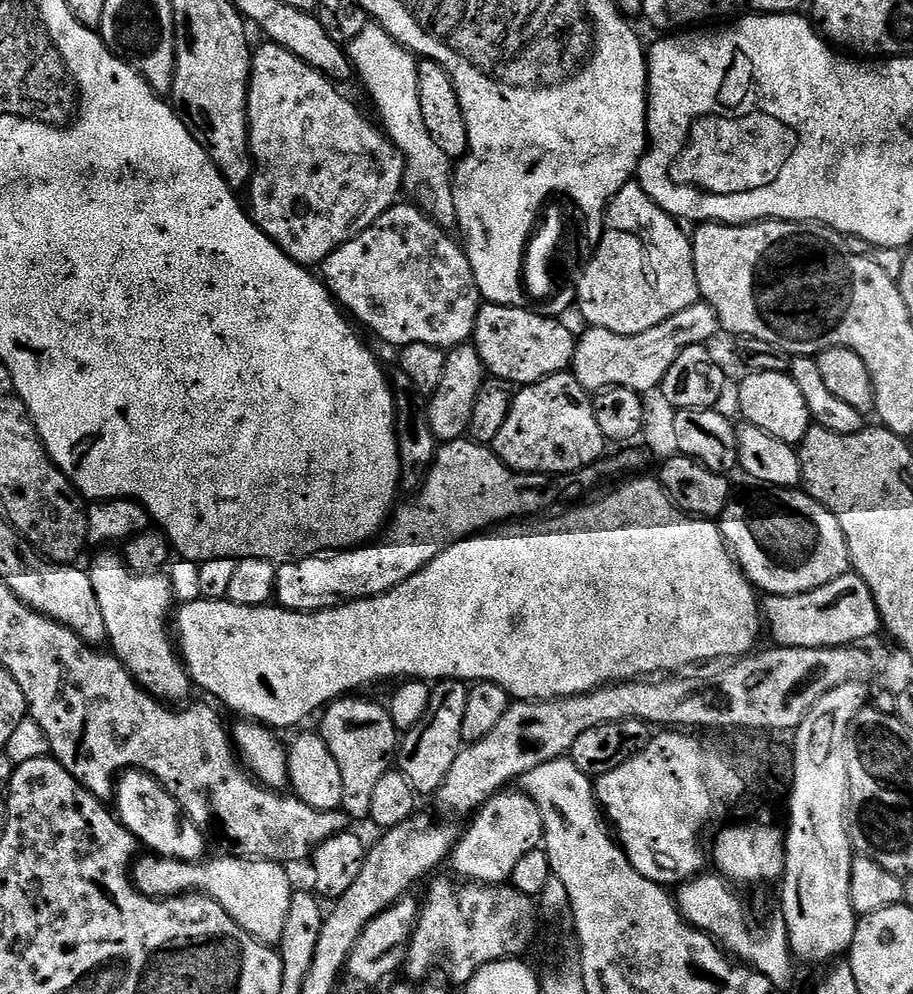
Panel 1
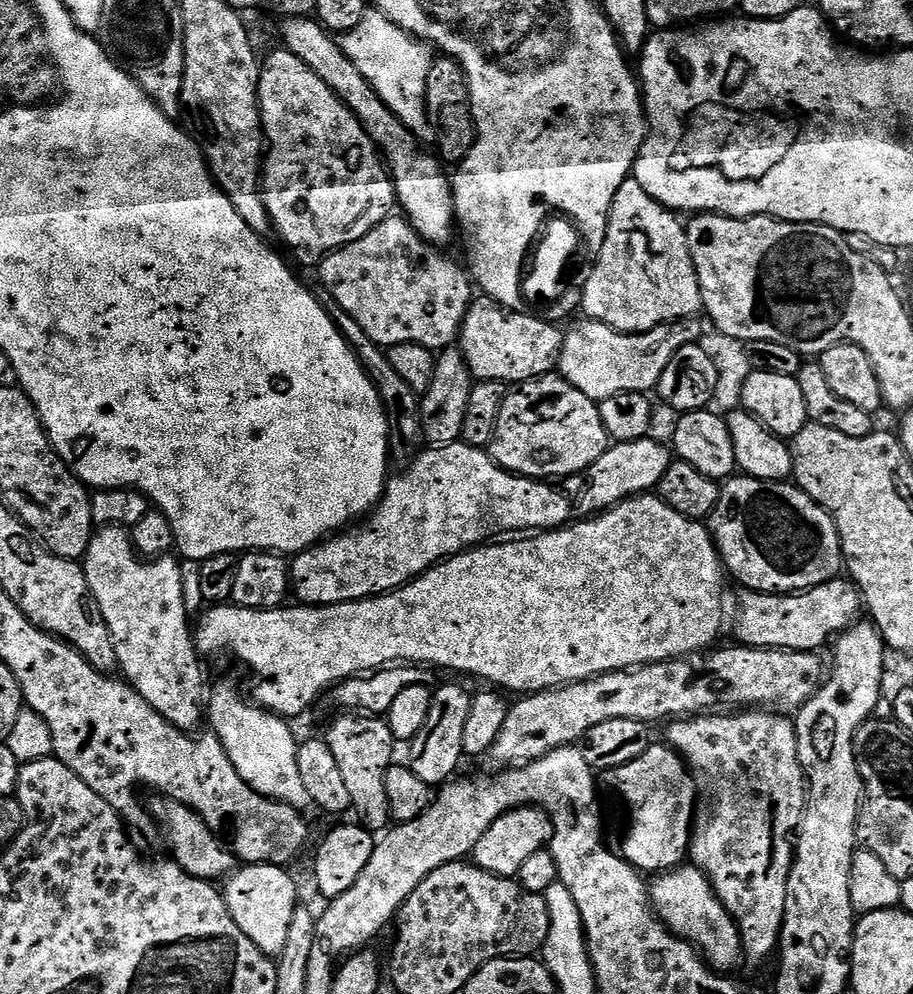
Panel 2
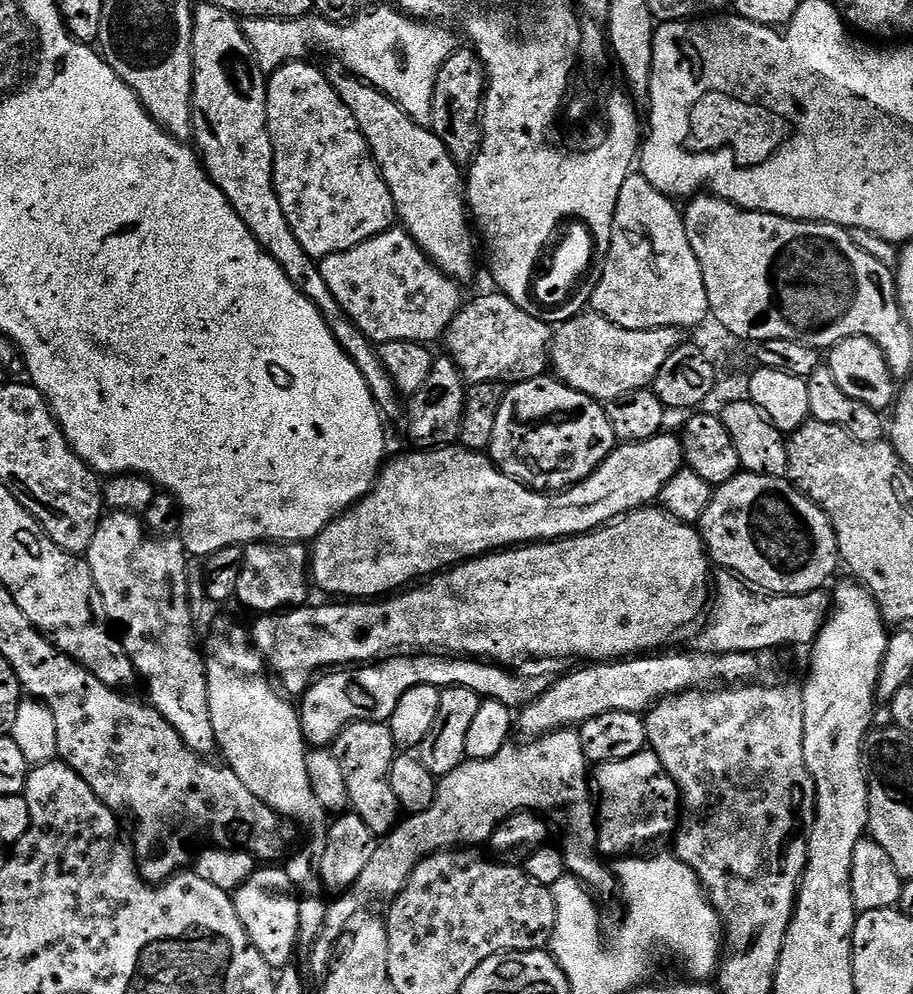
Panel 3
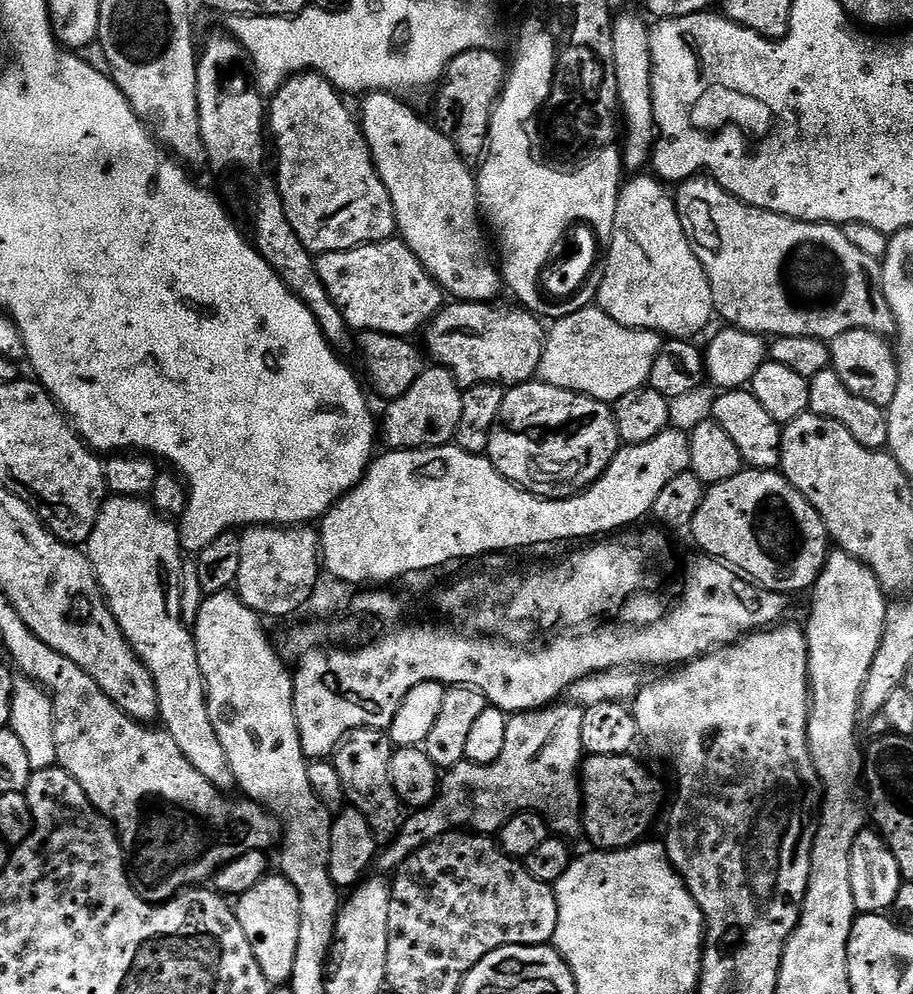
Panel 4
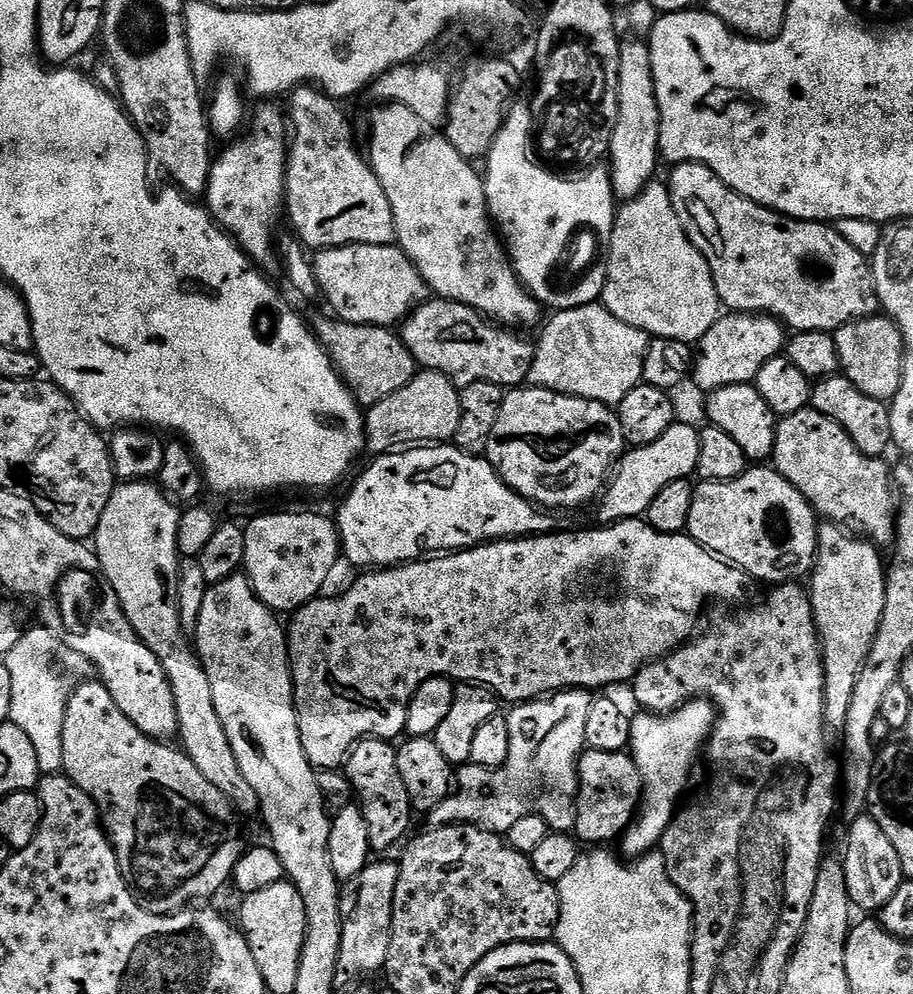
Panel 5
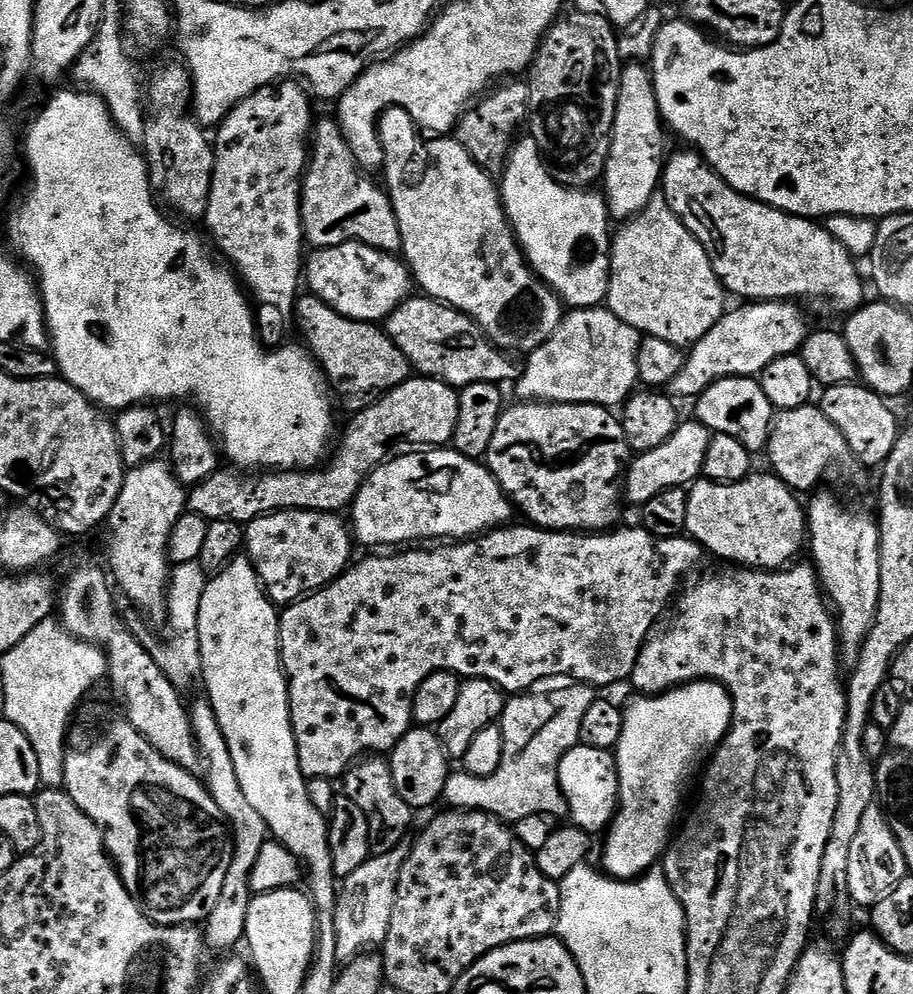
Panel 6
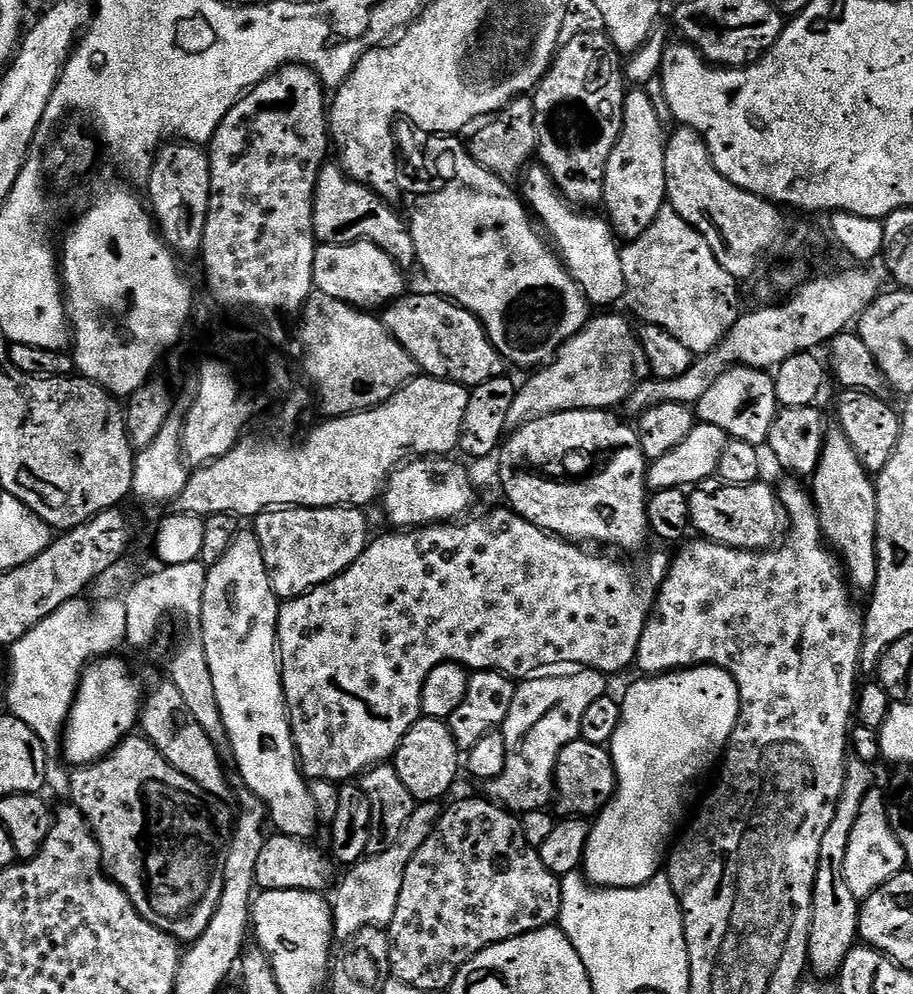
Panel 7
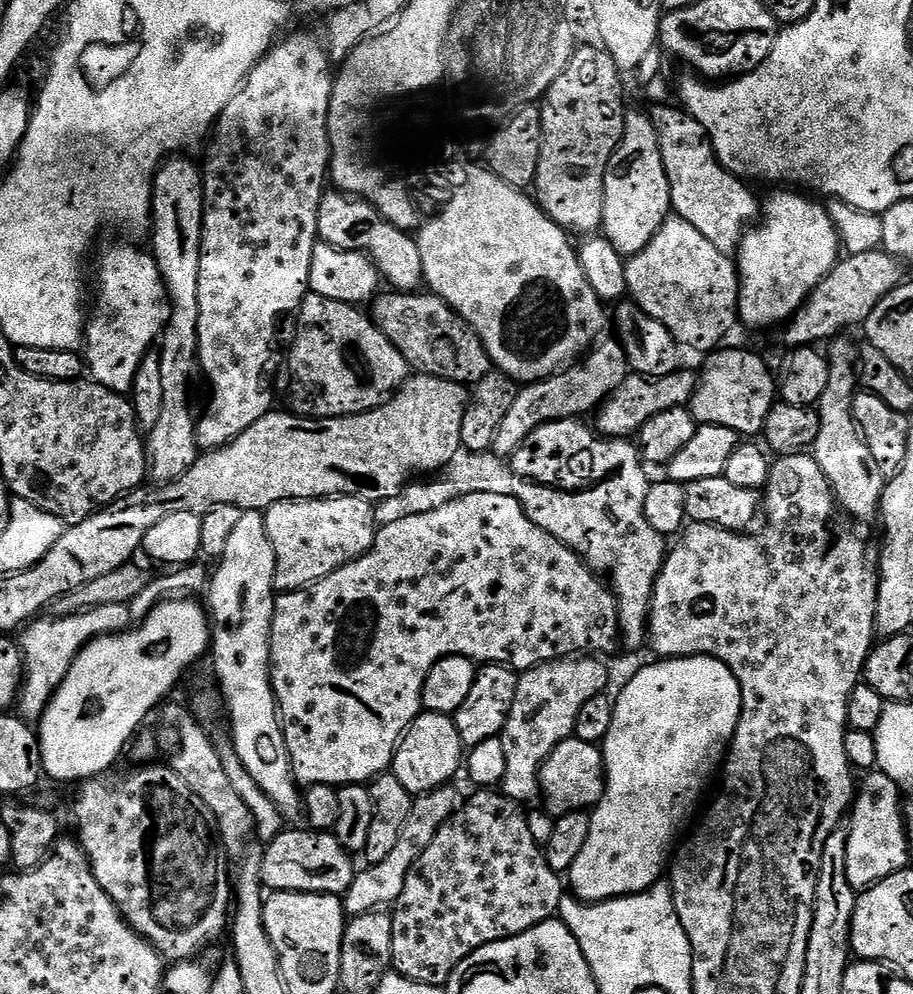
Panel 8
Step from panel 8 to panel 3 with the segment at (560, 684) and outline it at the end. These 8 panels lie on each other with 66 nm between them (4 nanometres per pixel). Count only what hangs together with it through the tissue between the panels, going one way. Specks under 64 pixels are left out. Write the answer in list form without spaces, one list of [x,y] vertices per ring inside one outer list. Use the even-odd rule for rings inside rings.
[[[562,728],[559,732],[541,736],[538,740],[520,743],[524,744],[510,742],[505,748],[498,750],[494,758],[465,759],[464,763],[450,770],[450,774],[439,777],[434,802],[426,810],[405,815],[377,843],[370,863],[366,865],[366,870],[362,870],[355,884],[343,894],[337,895],[333,899],[336,901],[328,904],[326,922],[307,953],[308,964],[317,978],[327,973],[334,949],[367,904],[372,904],[375,900],[393,900],[406,886],[412,871],[427,856],[452,850],[457,846],[480,846],[476,844],[483,840],[484,843],[491,841],[496,827],[515,812],[543,814],[550,821],[551,827],[560,831],[558,844],[564,854],[565,869],[589,893],[600,897],[617,891],[613,869],[604,868],[605,861],[598,855],[598,808],[590,787],[590,765],[582,754],[579,731]]]

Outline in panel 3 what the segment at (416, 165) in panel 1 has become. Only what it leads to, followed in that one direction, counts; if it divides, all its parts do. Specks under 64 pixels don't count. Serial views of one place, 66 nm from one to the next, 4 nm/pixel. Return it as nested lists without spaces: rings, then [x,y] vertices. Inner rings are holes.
[[[388,4],[365,7],[343,24],[334,24],[319,14],[309,14],[298,20],[257,16],[245,19],[242,27],[265,73],[271,74],[291,60],[303,60],[309,55],[307,52],[317,48],[342,62],[353,76],[384,92],[414,122],[431,125],[434,82],[438,70],[442,70],[442,62],[458,47],[457,33],[436,22],[421,22]]]

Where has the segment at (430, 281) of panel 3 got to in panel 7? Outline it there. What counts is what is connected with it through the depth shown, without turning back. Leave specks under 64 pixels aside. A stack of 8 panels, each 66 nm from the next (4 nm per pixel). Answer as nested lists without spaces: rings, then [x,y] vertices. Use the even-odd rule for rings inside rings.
[[[365,240],[353,244],[320,244],[314,254],[315,291],[361,310],[383,309],[405,295],[403,275],[400,265],[386,250]]]

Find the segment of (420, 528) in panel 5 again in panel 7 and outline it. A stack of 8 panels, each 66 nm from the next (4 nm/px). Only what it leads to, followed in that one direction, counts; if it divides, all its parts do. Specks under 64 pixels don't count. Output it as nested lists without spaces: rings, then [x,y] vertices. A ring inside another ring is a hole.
[[[412,458],[388,478],[382,493],[384,512],[396,530],[411,530],[430,524],[442,524],[463,517],[476,492],[468,472],[452,458]]]

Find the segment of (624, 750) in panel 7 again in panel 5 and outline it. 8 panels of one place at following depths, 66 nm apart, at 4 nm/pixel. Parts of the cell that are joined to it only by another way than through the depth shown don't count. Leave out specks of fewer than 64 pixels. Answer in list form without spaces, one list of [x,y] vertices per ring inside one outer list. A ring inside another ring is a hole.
[[[697,698],[667,714],[641,711],[639,715],[632,716],[630,755],[638,766],[642,791],[634,822],[629,824],[628,831],[622,837],[625,852],[623,855],[628,858],[644,856],[647,852],[659,849],[660,839],[666,834],[673,816],[678,811],[682,800],[680,795],[688,784],[692,763],[695,760],[697,763],[716,726],[718,709],[711,700]]]

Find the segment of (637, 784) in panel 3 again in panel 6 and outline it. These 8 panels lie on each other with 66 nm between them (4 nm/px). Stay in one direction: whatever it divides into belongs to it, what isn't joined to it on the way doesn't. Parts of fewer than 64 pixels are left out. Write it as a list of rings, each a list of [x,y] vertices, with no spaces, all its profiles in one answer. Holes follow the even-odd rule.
[[[578,743],[562,758],[558,776],[562,792],[568,802],[568,816],[571,823],[589,834],[603,833],[616,817],[616,809],[620,806],[620,775],[616,769],[615,755],[609,750],[598,750],[598,746]]]

